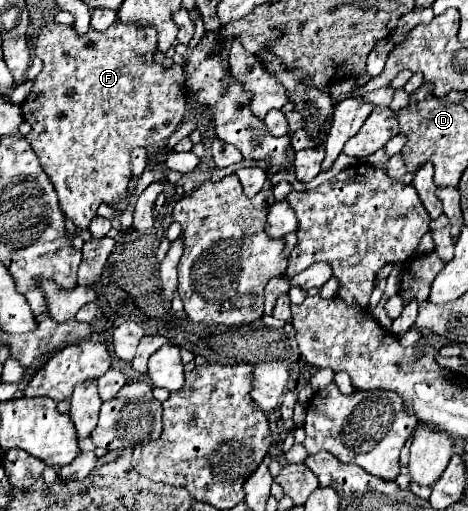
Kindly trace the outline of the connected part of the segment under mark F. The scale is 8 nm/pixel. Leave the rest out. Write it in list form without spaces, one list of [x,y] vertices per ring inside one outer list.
[[[115,21],[109,29],[105,31],[93,31],[89,29],[89,33],[85,37],[77,37],[73,33],[73,29],[69,29],[69,25],[57,25],[57,23],[47,23],[35,43],[35,53],[37,57],[41,57],[43,61],[43,69],[41,73],[35,77],[35,85],[29,93],[29,97],[23,101],[21,111],[23,111],[23,119],[31,123],[31,133],[25,137],[27,143],[31,145],[31,149],[37,153],[43,171],[49,175],[51,183],[55,185],[55,191],[59,195],[59,205],[65,213],[65,217],[69,217],[77,229],[87,231],[91,219],[97,215],[97,207],[102,203],[110,204],[118,201],[118,211],[124,211],[129,203],[127,196],[127,183],[131,177],[131,169],[129,169],[129,157],[131,157],[131,149],[139,147],[139,145],[147,145],[149,141],[165,141],[169,139],[169,135],[177,129],[177,125],[183,119],[185,113],[185,83],[183,83],[183,71],[181,67],[161,67],[155,65],[153,61],[153,53],[157,47],[157,33],[153,33],[153,29],[137,29],[137,25],[125,25],[121,21]]]

